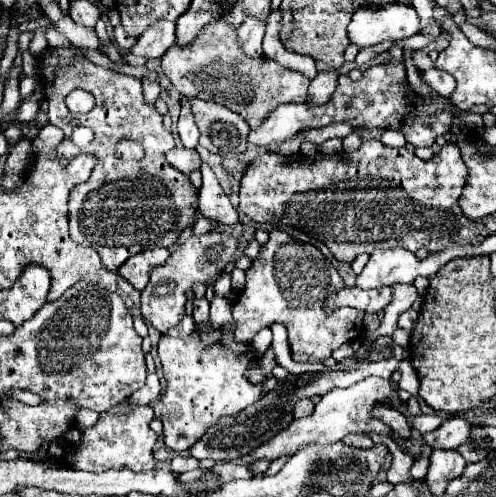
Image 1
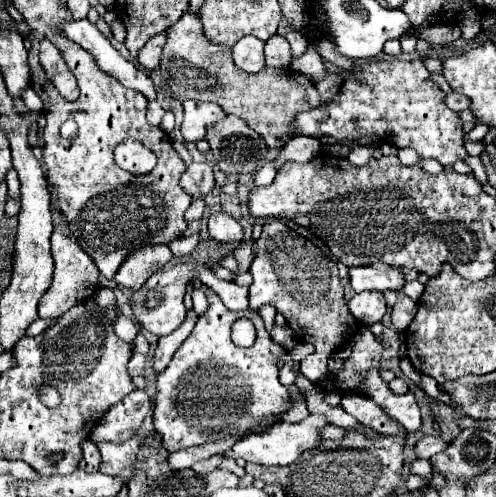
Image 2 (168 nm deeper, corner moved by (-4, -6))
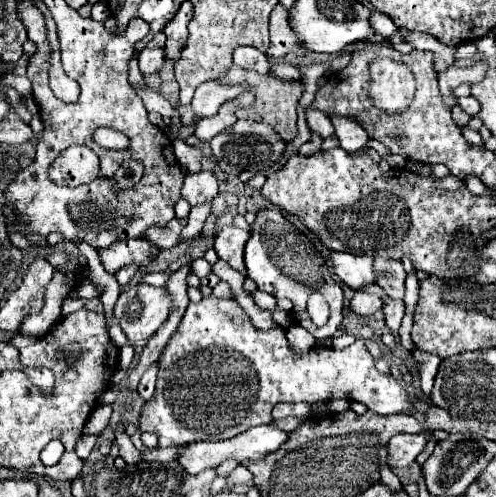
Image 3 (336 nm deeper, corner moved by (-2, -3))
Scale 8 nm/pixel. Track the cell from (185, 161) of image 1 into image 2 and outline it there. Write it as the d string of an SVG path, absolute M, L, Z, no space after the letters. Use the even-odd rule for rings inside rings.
M192 162L186 172L180 178L180 186L184 188L184 192L188 192L192 198L204 198L206 194L210 194L216 188L214 182L214 172L212 166L206 162Z

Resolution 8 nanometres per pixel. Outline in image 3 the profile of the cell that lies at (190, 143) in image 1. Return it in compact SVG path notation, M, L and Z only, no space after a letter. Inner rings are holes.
M206 81L198 85L194 99L192 99L192 111L198 119L202 117L212 117L218 113L220 105L238 97L244 91L242 85L238 87L228 87L228 85L218 85L216 81Z

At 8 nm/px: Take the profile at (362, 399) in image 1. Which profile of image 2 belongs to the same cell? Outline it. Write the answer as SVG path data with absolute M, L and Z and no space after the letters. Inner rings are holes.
M308 416L306 420L302 422L296 422L296 424L290 424L290 422L280 422L280 424L272 424L272 428L266 428L264 432L260 434L248 434L244 438L240 438L228 452L222 452L222 454L216 454L208 460L202 460L202 462L196 462L192 466L192 470L198 474L198 476L204 476L212 470L218 468L218 464L224 460L224 458L232 458L232 460L246 460L246 462L256 462L256 464L262 464L262 466L288 466L292 464L304 450L310 450L314 448L322 438L318 434L318 428L322 428L326 422L324 416Z

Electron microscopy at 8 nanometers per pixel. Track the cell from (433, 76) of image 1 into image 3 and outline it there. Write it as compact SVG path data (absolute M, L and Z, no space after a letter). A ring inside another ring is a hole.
M470 95L470 97L460 97L460 99L456 99L456 105L460 105L462 111L466 111L470 117L474 117L474 115L478 113L478 109L480 109L478 101L476 101L472 95Z

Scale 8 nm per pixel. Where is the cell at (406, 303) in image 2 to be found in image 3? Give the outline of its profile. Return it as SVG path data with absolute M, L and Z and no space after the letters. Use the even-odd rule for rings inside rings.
M374 259L374 269L376 269L376 283L388 293L392 299L404 299L404 279L406 271L400 261L394 259Z

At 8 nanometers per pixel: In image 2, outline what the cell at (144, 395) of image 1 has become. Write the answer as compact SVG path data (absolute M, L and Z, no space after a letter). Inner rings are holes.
M134 390L124 400L114 404L96 424L94 442L120 444L128 440L140 428L144 416L152 410L152 404L144 390Z

